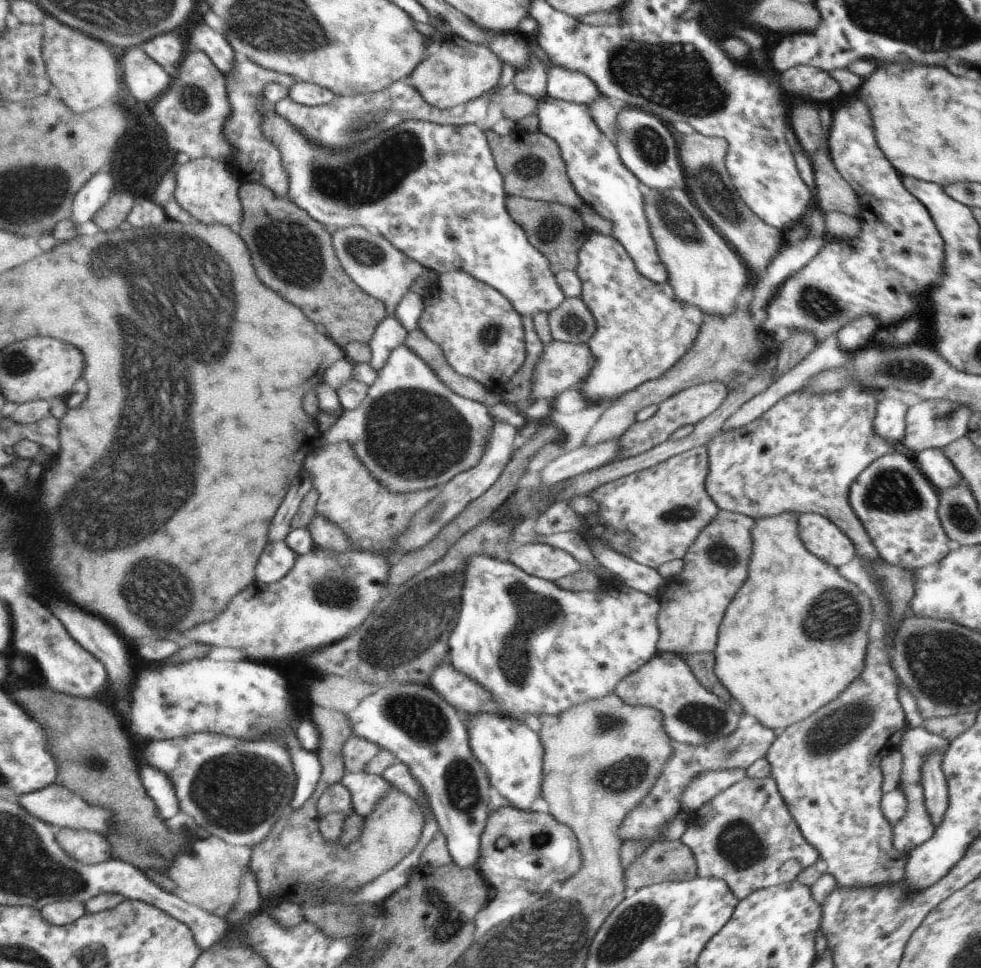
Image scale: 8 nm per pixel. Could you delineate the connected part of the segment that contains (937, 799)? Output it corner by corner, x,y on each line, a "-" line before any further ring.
933,753
923,765
922,782
924,788
925,806
933,819
936,829
940,828
949,808
949,789
941,766
944,753

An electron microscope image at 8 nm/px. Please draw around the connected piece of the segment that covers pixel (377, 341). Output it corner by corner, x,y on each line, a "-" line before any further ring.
387,314
378,324
368,344
371,348
371,359
368,362
371,367
379,371
387,361
389,354
405,341
408,334
406,327
396,315

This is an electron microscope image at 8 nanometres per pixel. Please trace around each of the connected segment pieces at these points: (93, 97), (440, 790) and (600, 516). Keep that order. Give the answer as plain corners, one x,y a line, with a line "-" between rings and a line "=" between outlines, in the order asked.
48,14
44,23
44,54
49,74
55,90
77,113
88,113
102,107
110,96
122,90
122,66
109,43
104,44
102,39
96,40
93,35
74,30
52,14
=
394,683
379,688
368,695
350,713
356,736
377,742
378,746
390,751
398,761
409,766
417,778
418,787
427,795
431,812
439,828
447,838
447,847
458,867
472,869
479,862
481,836
487,824
491,802
496,798
486,769
474,756
469,745
469,734
460,714
430,684
=
699,446
671,456
647,469
613,480
588,494
598,501
600,511
588,517
581,516
583,526
577,532
584,540
588,535
604,539
613,549
655,569
670,560
680,560
688,552
700,531
714,521
720,512
720,507
707,490
708,476
708,447

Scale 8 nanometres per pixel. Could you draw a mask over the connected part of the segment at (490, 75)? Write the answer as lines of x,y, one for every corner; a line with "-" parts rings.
459,36
446,38
437,51
434,51
409,74
408,80
420,91
426,102
442,109
454,108
466,104
473,99
482,98
492,92
500,82
500,59
486,46
468,42

